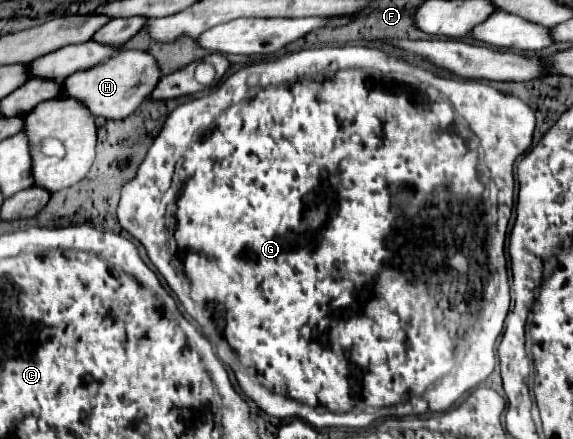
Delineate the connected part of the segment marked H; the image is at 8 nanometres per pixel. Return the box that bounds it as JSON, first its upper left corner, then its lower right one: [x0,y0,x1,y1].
[62,50,160,120]

